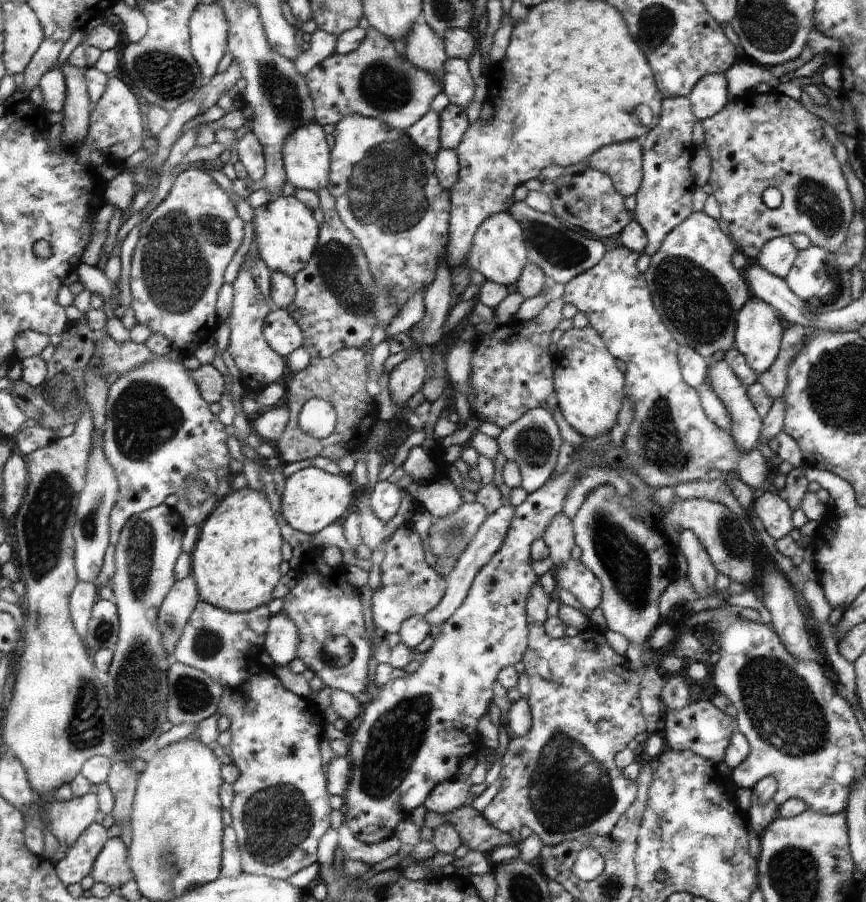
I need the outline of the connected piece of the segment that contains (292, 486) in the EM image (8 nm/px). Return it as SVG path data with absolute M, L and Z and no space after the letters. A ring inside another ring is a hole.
M310 466L286 478L282 490L281 512L294 530L313 535L336 523L336 520L344 518L350 502L352 502L352 488L346 478L326 474L324 470Z

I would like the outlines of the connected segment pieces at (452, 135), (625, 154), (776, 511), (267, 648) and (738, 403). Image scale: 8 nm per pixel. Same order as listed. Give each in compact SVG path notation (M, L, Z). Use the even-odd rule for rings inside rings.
M450 103L447 108L439 113L439 116L440 137L438 140L440 140L440 146L456 151L458 144L462 142L462 138L469 128L465 110Z
M642 141L613 143L604 146L588 159L591 166L614 180L616 191L624 198L639 193L643 183Z
M761 492L756 495L752 512L758 516L766 532L775 540L787 537L794 529L793 511L785 498L777 493Z
M284 612L271 616L266 634L262 651L268 653L275 665L284 667L296 659L298 630Z
M706 360L707 366L710 366L707 378L710 378L710 384L712 384L716 396L720 398L726 412L730 414L730 430L728 430L728 434L731 434L740 450L744 450L744 452L754 450L759 444L759 437L763 431L762 416L755 410L747 388L743 386L742 380L735 374L735 371L724 360Z

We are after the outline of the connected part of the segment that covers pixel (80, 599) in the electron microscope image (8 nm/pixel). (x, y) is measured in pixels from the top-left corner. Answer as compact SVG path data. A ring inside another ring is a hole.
M79 580L75 593L72 594L72 616L76 630L85 640L90 630L90 620L94 615L94 606L100 600L100 589L92 580Z

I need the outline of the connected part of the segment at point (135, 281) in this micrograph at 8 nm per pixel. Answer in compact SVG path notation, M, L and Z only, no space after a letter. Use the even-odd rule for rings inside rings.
M191 168L180 173L175 179L174 186L169 192L169 195L164 201L162 201L157 208L142 222L142 235L135 249L132 261L132 273L131 273L131 290L132 290L132 308L135 311L137 320L141 324L148 326L153 333L164 334L171 342L173 348L177 349L179 352L185 355L194 355L196 348L200 346L202 340L208 340L212 338L214 330L218 328L218 314L216 314L216 298L218 298L218 290L222 288L224 284L224 270L226 266L230 264L232 256L236 254L236 250L240 248L242 244L242 236L244 236L244 222L240 220L240 216L236 214L234 210L234 204L232 200L228 198L228 194L210 178L210 173L200 172L199 169Z

